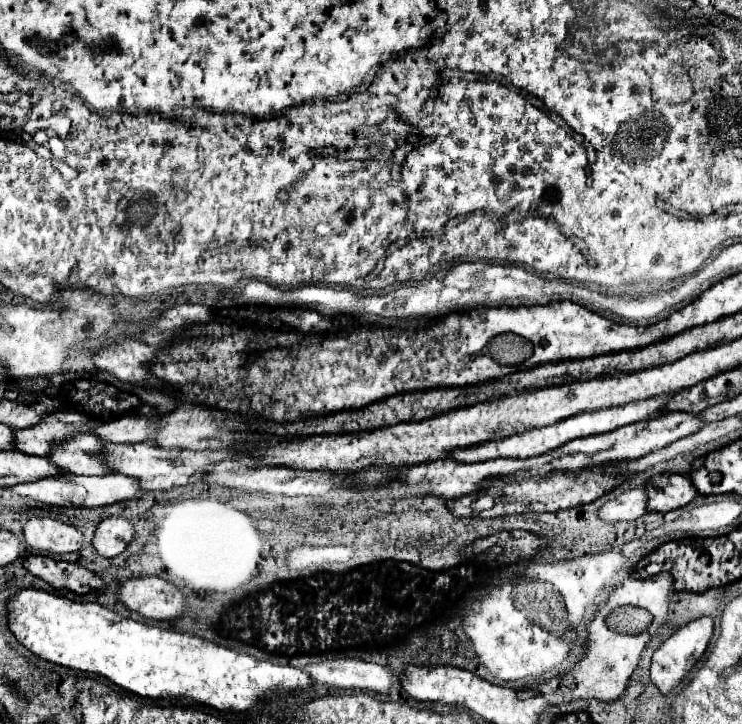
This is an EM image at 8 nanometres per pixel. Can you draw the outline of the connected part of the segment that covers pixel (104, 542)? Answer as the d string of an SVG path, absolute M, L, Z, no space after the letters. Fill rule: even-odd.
M114 515L114 517L104 519L98 525L92 543L94 543L94 549L102 557L116 557L126 549L126 545L134 539L134 535L136 531L134 531L132 521L126 517Z

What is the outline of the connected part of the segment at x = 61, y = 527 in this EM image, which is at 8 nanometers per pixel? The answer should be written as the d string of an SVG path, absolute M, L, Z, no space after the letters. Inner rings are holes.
M32 517L24 525L24 539L32 549L48 553L74 553L84 543L84 535L76 527L42 517Z

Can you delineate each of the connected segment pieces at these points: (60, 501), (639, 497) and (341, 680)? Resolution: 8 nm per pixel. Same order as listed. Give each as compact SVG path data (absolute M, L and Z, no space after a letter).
M72 473L18 485L18 487L12 487L12 491L24 497L32 497L46 505L56 505L56 507L104 507L104 505L112 505L112 503L120 503L120 501L128 501L128 499L136 499L144 495L144 489L138 485L134 477L126 477L126 475L84 477L84 475L72 475Z
M632 489L618 499L610 499L602 509L600 515L604 521L632 521L642 515L646 515L646 505L648 505L648 495L644 489Z
M324 661L318 665L308 665L306 671L316 683L326 683L340 689L370 691L376 695L390 695L390 683L394 681L390 669L366 661Z

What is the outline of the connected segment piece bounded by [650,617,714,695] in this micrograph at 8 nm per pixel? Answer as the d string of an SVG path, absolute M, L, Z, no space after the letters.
M700 617L698 621L690 621L690 625L684 625L682 629L678 629L670 639L666 639L660 645L660 649L656 649L656 653L652 655L650 677L662 695L668 695L686 677L686 673L698 663L698 659L706 651L708 641L712 637L712 627L714 627L712 617Z

